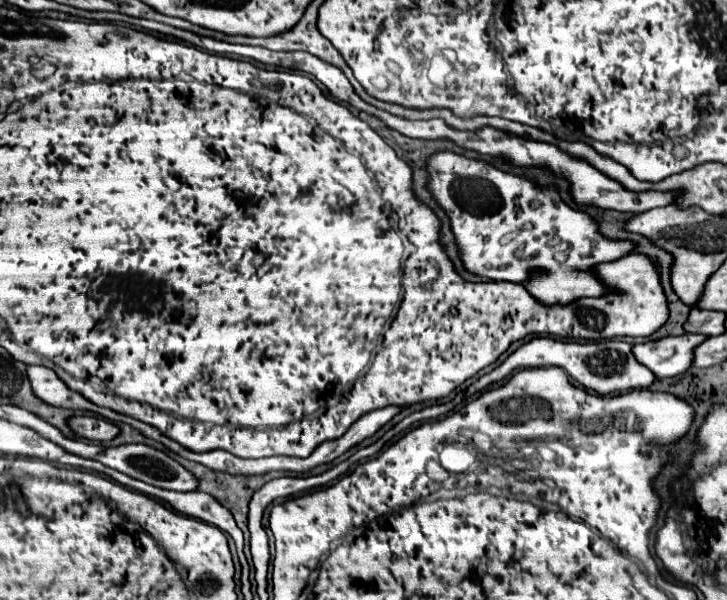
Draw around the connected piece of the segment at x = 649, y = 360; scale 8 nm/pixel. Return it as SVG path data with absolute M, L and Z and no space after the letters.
M697 334L665 336L661 340L635 344L631 350L637 362L649 368L655 374L655 378L661 380L683 374L693 362L695 344L701 344L703 340L705 336Z

